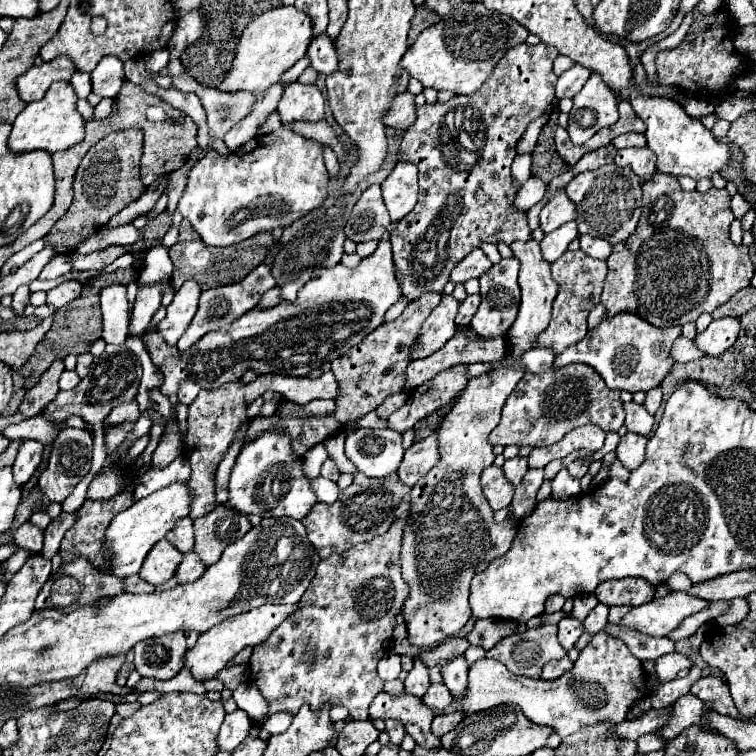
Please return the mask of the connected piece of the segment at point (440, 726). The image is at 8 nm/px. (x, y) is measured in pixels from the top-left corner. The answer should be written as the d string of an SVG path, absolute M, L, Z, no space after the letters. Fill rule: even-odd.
M457 709L457 711L451 711L451 713L447 713L447 715L437 715L435 719L433 719L433 733L437 735L437 737L441 737L441 735L445 735L445 733L449 733L451 729L455 729L463 719L465 719L465 715L467 713L461 713L461 709Z

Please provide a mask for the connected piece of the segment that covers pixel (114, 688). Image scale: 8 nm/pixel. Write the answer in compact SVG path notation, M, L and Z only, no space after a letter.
M119 653L119 657L103 657L103 661L95 661L95 665L89 665L85 683L83 683L77 697L87 697L87 695L97 693L97 691L121 696L132 692L151 691L151 687L139 687L137 684L134 688L120 687L115 681L115 677L117 677L117 671L121 669L123 663L125 663L125 653Z

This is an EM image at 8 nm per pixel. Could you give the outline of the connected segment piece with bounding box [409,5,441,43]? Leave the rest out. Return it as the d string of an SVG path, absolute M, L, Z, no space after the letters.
M419 7L417 9L417 13L415 13L415 17L413 17L413 21L411 21L411 29L409 29L409 41L413 43L415 39L417 39L417 35L423 31L423 29L427 29L427 27L431 27L433 23L437 23L441 17L435 13L435 11L431 11L431 9L427 9L427 7Z

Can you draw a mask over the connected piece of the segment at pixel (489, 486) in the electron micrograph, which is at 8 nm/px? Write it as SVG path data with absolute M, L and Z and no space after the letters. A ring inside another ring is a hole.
M491 465L489 469L485 469L481 475L481 485L483 485L483 495L487 497L493 511L511 505L513 485L505 479L501 467Z

